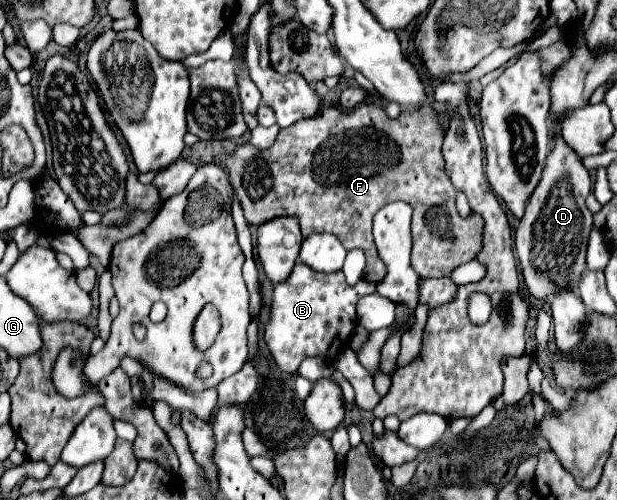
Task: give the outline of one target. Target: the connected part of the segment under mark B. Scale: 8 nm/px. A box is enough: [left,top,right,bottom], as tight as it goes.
[263,261,375,373]

